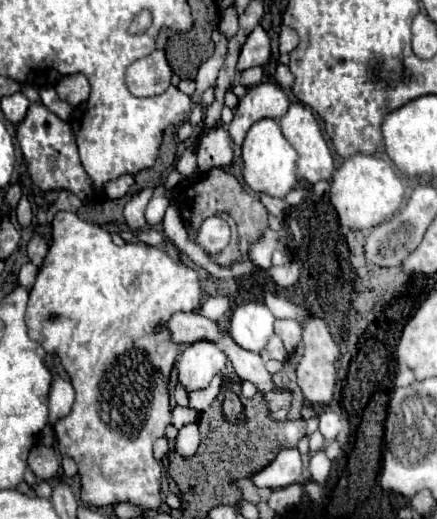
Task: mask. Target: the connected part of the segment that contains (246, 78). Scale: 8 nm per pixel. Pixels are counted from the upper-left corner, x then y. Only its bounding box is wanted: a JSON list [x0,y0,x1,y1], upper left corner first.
[239,68,263,88]

